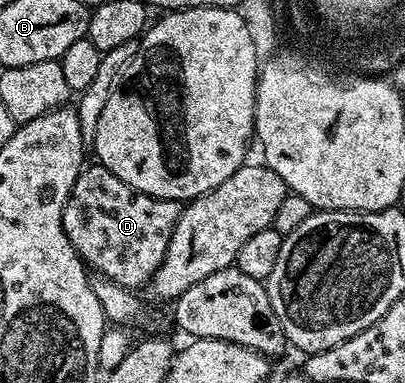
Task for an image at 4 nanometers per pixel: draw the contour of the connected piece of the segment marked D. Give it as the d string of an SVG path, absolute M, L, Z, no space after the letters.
M92 166L82 169L67 197L61 218L67 241L71 241L86 268L123 287L144 288L167 253L169 238L171 233L175 233L175 225L181 216L182 204L175 199L139 193L131 189L131 185L119 181L119 177L107 168Z

